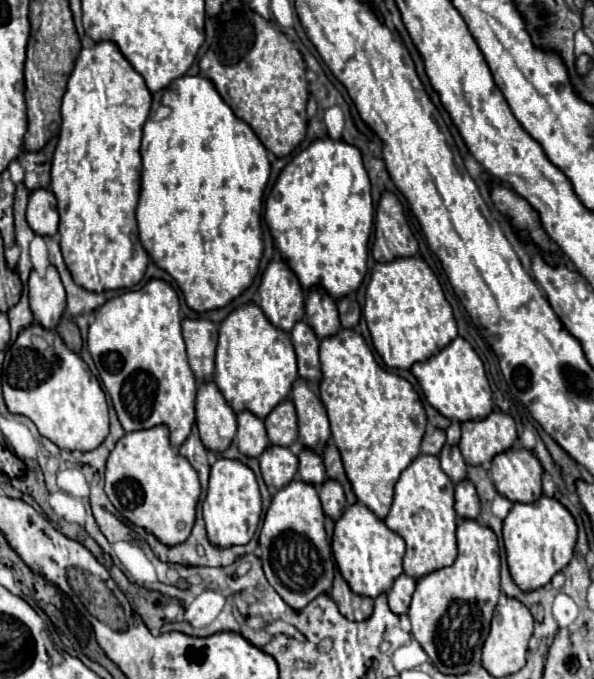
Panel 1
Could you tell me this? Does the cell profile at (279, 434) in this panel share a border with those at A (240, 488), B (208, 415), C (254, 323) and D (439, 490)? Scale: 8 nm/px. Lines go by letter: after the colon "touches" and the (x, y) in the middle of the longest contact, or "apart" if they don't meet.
A: apart
B: apart
C: touches (275, 406)
D: apart

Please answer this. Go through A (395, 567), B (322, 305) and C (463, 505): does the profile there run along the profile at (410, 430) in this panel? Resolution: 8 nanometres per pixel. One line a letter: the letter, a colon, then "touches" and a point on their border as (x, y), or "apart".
A: touches (370, 510)
B: touches (331, 334)
C: apart

